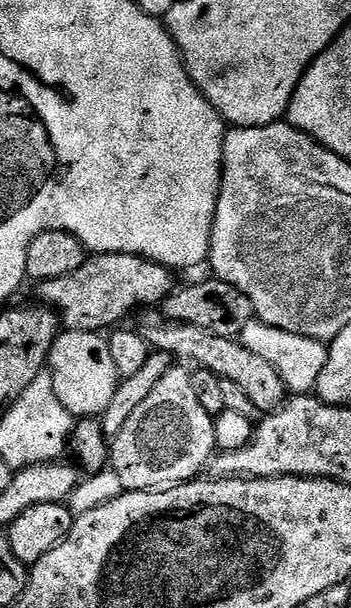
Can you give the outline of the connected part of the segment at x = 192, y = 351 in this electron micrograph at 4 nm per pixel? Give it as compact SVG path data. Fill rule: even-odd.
M159 315L143 320L139 324L139 330L153 351L162 351L174 360L184 361L186 364L198 363L199 366L206 367L213 377L240 385L243 393L247 393L247 397L257 406L258 412L272 413L286 402L285 382L275 373L271 365L267 365L267 361L263 361L263 357L258 357L255 353L251 353L251 349L242 345L240 338L215 337L215 333L207 329L199 329L186 323L171 323Z

